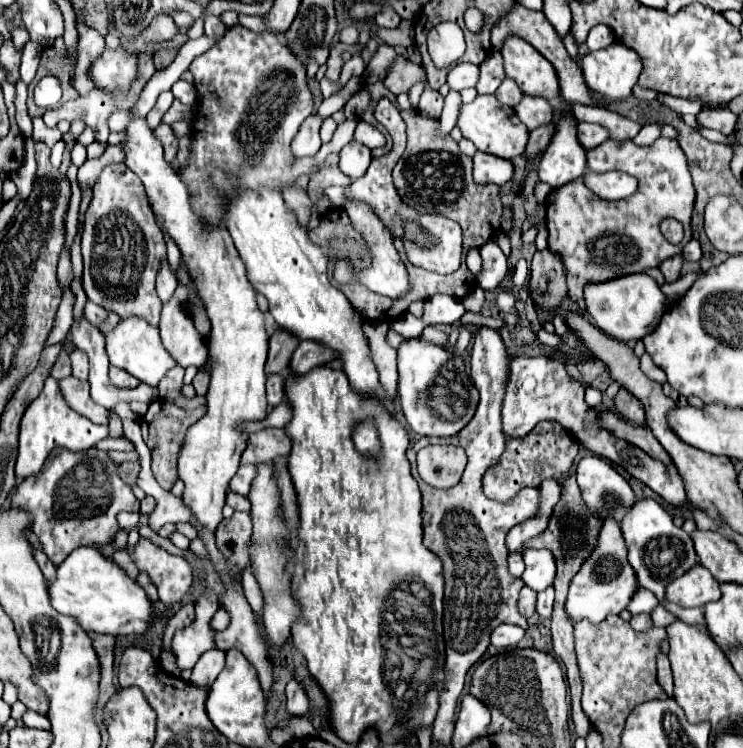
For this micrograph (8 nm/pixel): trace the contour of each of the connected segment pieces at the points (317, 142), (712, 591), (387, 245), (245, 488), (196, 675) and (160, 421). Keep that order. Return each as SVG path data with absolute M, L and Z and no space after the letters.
M311 114L299 128L297 136L291 142L291 150L295 158L301 156L315 156L317 150L321 148L321 138L319 138L319 128L323 124L323 118L319 114Z
M701 564L693 566L693 570L687 570L667 586L667 600L683 608L701 608L719 598L719 582Z
M347 198L343 210L349 214L353 228L363 236L365 244L369 246L369 254L371 254L371 264L365 270L357 270L353 268L347 260L337 260L335 268L333 268L333 278L335 282L343 288L347 284L359 282L365 288L369 288L371 292L389 296L389 298L401 298L407 294L409 290L409 278L407 278L407 270L405 264L401 262L395 246L393 246L393 238L389 234L389 230L385 230L385 226L381 226L381 220L377 218L377 214L373 214L373 210L369 210L369 206L365 206L365 202L353 202L351 198Z
M247 464L247 466L239 466L237 474L233 476L229 488L241 496L247 496L251 490L251 480L255 478L255 466Z
M209 650L209 652L201 654L199 662L195 664L193 674L191 674L191 682L199 684L199 686L211 686L217 680L223 666L225 666L225 652L223 650Z
M155 400L149 404L149 410L141 420L141 430L143 430L143 440L147 442L147 446L151 450L153 474L155 474L161 488L165 488L165 490L173 488L173 484L177 480L177 454L181 450L181 442L185 438L185 432L193 422L203 418L203 414L205 414L205 406L199 406L195 410L181 410L165 400Z

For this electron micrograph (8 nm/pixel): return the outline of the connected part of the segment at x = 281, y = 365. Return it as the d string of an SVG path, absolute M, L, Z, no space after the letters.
M277 328L277 332L269 338L269 358L265 364L267 374L283 374L289 368L289 358L293 356L293 350L297 348L297 338L289 338L285 330Z

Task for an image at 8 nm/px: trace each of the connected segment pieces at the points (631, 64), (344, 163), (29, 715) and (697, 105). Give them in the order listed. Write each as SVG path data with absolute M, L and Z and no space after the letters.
M621 42L587 52L581 66L589 88L609 100L627 98L641 74L641 58Z
M353 140L347 146L343 146L341 160L339 160L339 168L343 174L357 180L365 174L369 164L371 164L371 150L365 144Z
M27 710L25 714L23 714L23 724L25 726L31 726L31 728L41 728L41 730L51 730L51 724L49 724L49 720L47 720L47 716L41 716L41 714L37 714L37 712L33 712L33 710Z
M657 94L657 100L663 102L665 106L669 106L673 112L685 116L685 114L691 114L691 116L697 116L701 112L701 102L699 100L683 100L683 98L673 98L673 96L667 96L667 94Z

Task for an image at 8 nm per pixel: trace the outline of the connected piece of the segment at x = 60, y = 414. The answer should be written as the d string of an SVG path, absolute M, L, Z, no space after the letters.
M47 376L45 386L41 394L27 406L23 418L21 418L21 432L19 432L19 450L17 450L17 466L15 472L19 478L27 478L31 474L37 474L47 460L49 452L57 446L67 448L71 452L81 452L87 448L93 448L101 438L107 436L107 426L93 424L89 418L77 414L63 398L59 390L59 380L53 376Z

